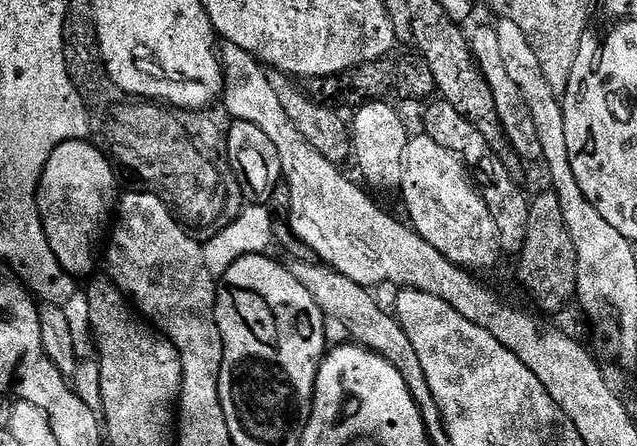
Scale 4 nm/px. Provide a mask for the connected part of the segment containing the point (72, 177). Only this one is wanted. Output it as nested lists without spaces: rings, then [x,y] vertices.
[[[69,139],[56,145],[43,167],[35,193],[39,220],[43,222],[51,251],[66,274],[68,271],[71,275],[79,275],[95,263],[95,250],[99,247],[103,226],[107,218],[108,223],[112,218],[121,195],[114,170],[112,160],[87,139]]]

